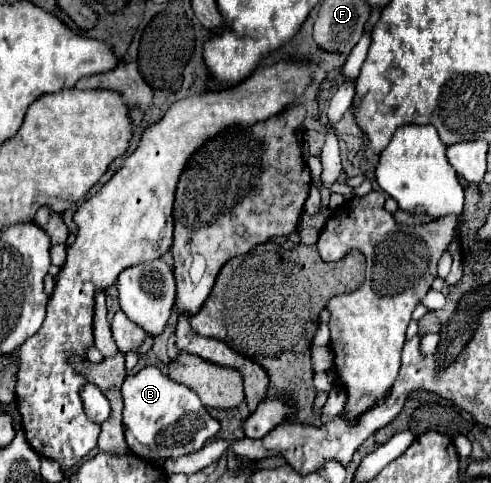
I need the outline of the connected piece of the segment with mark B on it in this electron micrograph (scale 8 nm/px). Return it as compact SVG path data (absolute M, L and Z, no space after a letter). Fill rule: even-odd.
M147 366L125 378L123 400L123 428L137 438L139 446L135 452L145 458L149 458L149 452L153 458L163 460L193 454L221 430L219 420L207 412L193 390L189 390L185 384L173 382L169 376L163 376L155 366Z

